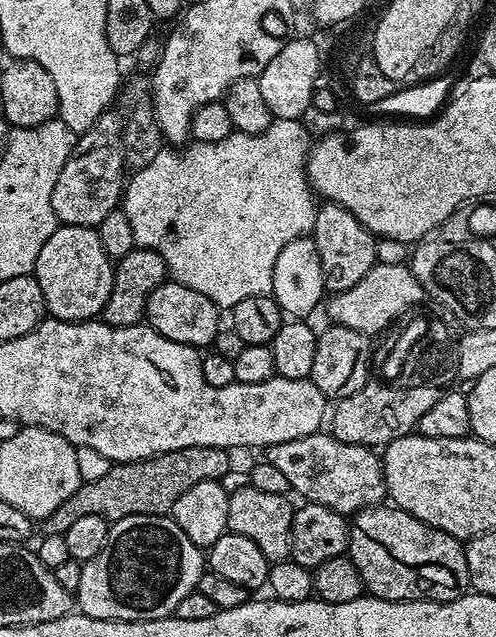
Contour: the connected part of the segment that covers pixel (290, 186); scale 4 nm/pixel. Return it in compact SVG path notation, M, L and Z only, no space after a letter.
M278 118L274 119L265 130L264 134L240 134L238 132L234 132L226 137L223 141L216 142L202 142L202 143L190 143L187 144L184 148L175 149L172 147L164 147L161 148L161 151L146 165L146 167L142 168L140 171L135 171L131 174L132 178L127 180L125 189L123 190L123 202L122 202L122 210L125 215L128 217L128 221L131 222L133 241L135 246L148 248L160 255L162 259L164 259L164 263L166 265L167 274L169 278L178 284L186 285L190 289L196 290L196 292L202 292L204 296L208 296L209 299L217 304L220 309L232 309L236 306L240 301L244 301L247 297L256 297L256 296L264 296L270 294L272 289L272 270L275 268L276 259L280 255L281 249L284 249L284 245L291 243L291 241L301 238L302 236L311 234L314 230L315 223L315 213L317 211L316 199L313 192L310 189L310 185L306 179L306 159L309 155L310 148L312 146L312 138L310 139L310 135L305 127L305 122L299 119L292 118Z

